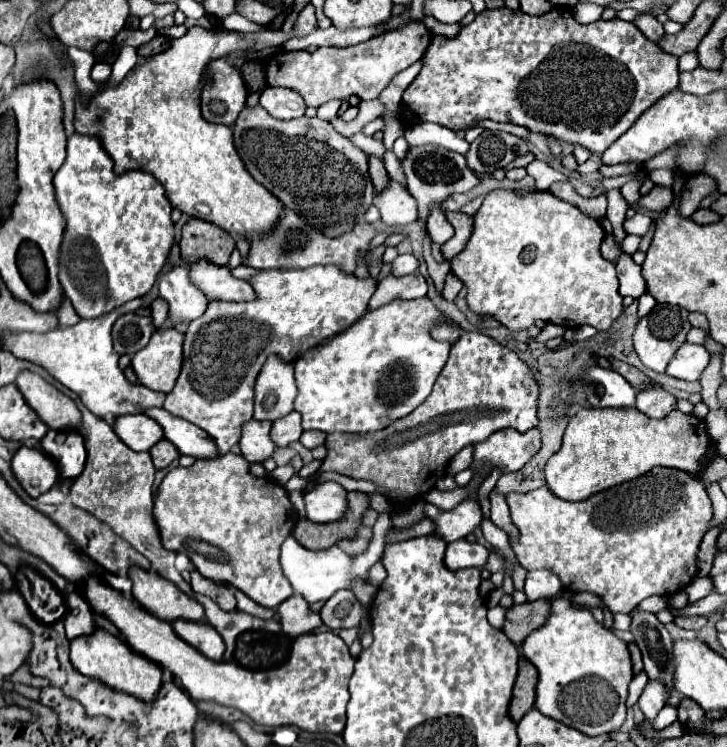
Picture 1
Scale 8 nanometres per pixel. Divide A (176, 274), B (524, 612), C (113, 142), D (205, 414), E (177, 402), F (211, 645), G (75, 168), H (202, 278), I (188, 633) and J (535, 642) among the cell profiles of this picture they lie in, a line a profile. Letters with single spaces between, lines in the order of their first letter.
A
B
C
D E
F I
G
H
J

